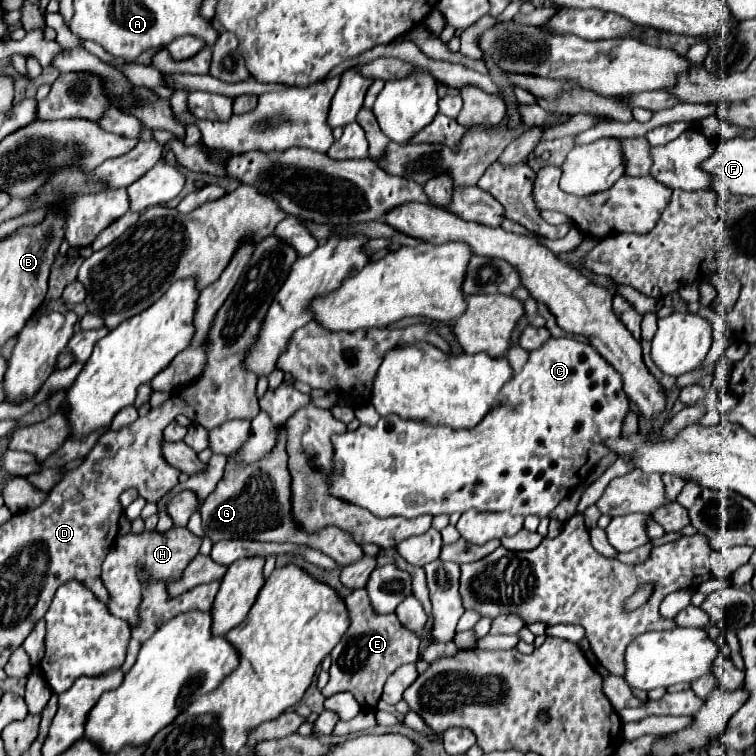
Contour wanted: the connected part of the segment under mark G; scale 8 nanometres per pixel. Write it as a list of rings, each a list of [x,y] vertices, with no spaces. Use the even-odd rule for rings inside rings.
[[[280,428],[280,438],[276,448],[266,454],[260,462],[250,466],[236,466],[230,462],[224,470],[222,480],[218,482],[216,490],[204,500],[200,506],[202,528],[204,536],[212,540],[212,544],[220,540],[262,540],[262,542],[290,542],[290,544],[308,544],[310,548],[320,548],[320,552],[328,552],[340,568],[360,560],[364,552],[352,540],[352,536],[336,526],[322,528],[320,532],[304,532],[292,518],[290,510],[290,472],[286,468],[288,454],[286,454],[286,430]]]

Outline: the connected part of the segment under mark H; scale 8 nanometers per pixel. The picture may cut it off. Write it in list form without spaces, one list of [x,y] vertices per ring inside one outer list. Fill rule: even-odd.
[[[172,528],[166,534],[156,532],[142,532],[142,534],[126,534],[124,538],[116,538],[116,544],[112,546],[110,554],[106,556],[102,564],[102,582],[108,590],[110,602],[108,610],[112,610],[114,616],[134,624],[138,620],[138,604],[140,604],[140,580],[138,572],[140,568],[148,570],[152,578],[156,580],[178,580],[182,576],[182,570],[188,566],[188,562],[198,554],[200,538],[188,532],[188,528]]]

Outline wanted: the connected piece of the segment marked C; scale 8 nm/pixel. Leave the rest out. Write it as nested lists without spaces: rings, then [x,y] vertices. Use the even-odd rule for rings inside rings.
[[[550,338],[542,348],[530,352],[524,370],[502,392],[508,400],[506,406],[494,408],[472,430],[454,432],[444,426],[426,426],[414,420],[386,416],[376,426],[362,424],[354,432],[332,436],[334,476],[330,480],[330,496],[366,508],[378,518],[462,514],[470,508],[548,516],[566,494],[584,482],[596,462],[608,454],[602,440],[620,436],[624,416],[630,410],[630,400],[622,390],[622,378],[588,342]]]

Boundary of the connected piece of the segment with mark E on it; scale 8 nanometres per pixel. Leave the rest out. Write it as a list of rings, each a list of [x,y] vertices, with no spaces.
[[[364,588],[352,590],[352,594],[346,596],[346,606],[352,624],[348,632],[342,636],[342,640],[330,652],[332,656],[330,682],[326,684],[322,694],[328,698],[336,692],[350,692],[352,696],[356,696],[362,708],[374,708],[380,700],[386,678],[402,664],[410,664],[418,660],[420,642],[416,636],[412,636],[412,632],[408,632],[398,622],[394,614],[376,614],[372,610],[372,604]]]

